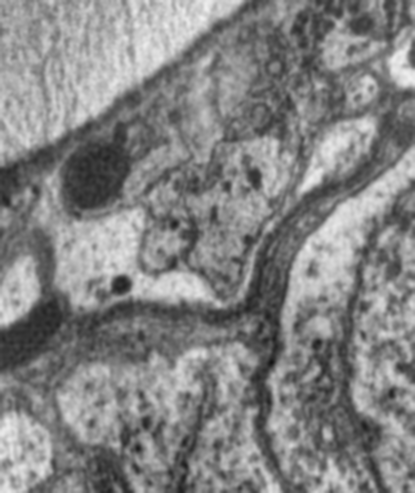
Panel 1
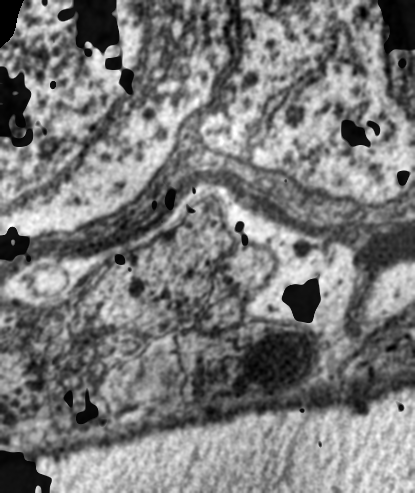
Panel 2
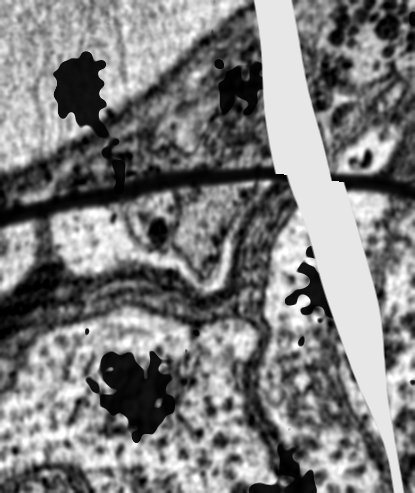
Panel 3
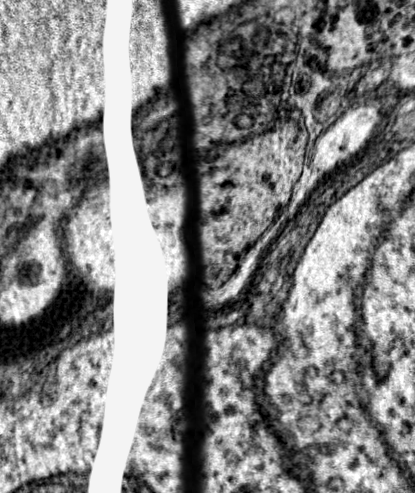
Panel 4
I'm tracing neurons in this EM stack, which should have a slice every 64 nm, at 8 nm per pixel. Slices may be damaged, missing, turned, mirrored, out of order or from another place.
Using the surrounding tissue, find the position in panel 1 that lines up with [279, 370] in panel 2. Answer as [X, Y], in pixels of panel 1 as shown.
[90, 165]

